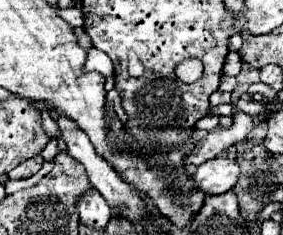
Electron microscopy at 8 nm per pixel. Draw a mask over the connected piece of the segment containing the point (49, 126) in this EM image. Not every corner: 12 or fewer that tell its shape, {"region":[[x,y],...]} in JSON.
{"region":[[46,108],[41,113],[44,131],[49,136],[58,138],[62,150],[62,142],[60,129],[51,118]]}

